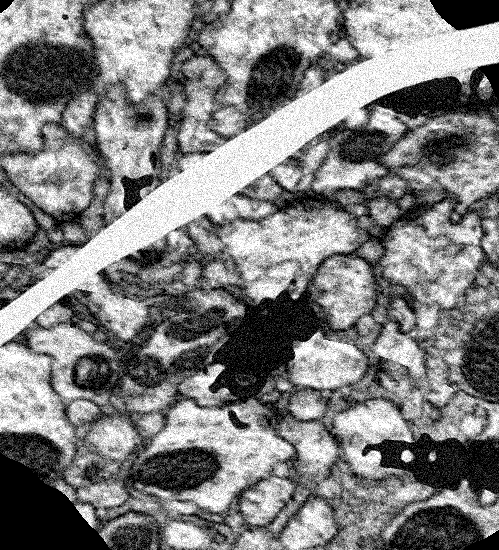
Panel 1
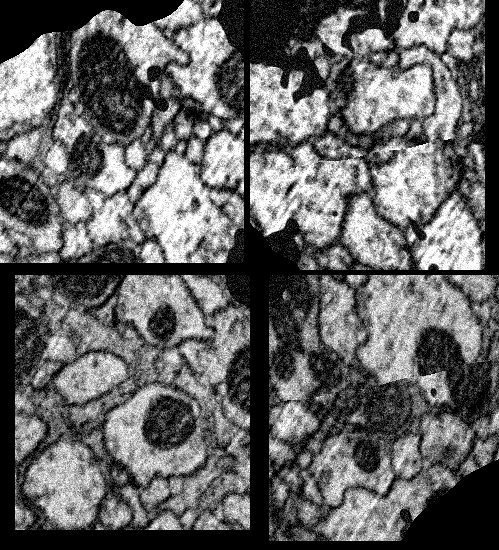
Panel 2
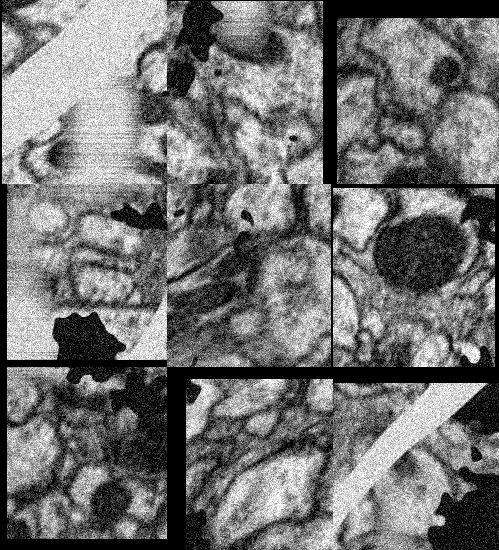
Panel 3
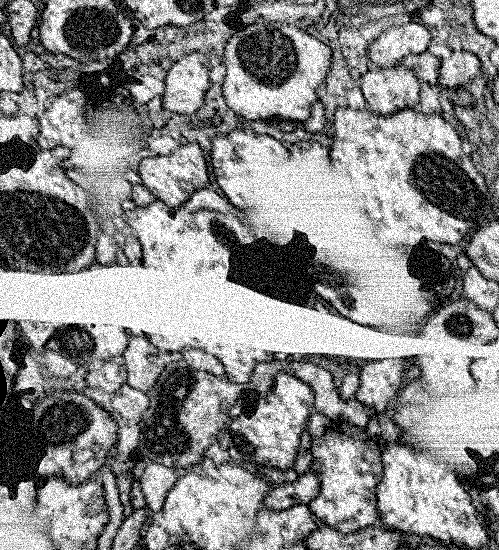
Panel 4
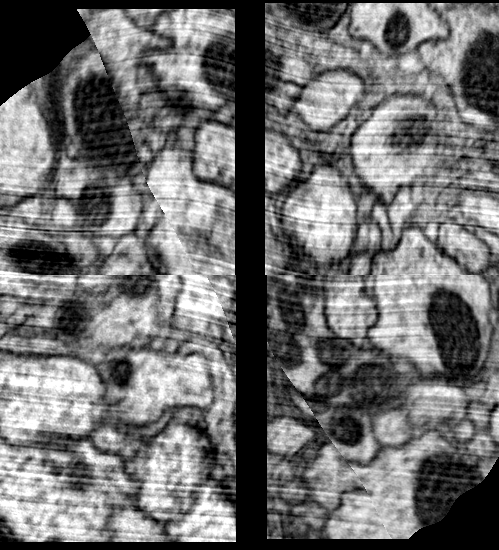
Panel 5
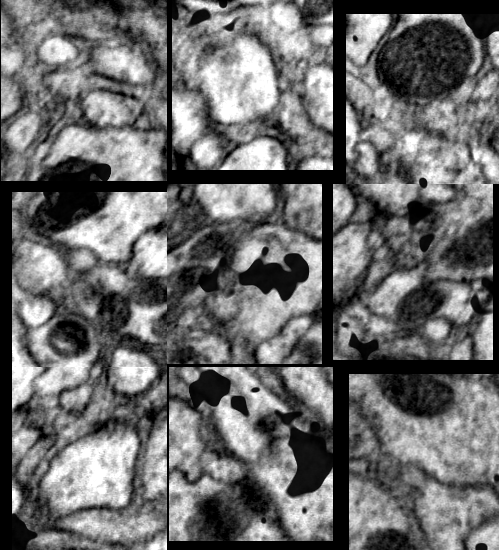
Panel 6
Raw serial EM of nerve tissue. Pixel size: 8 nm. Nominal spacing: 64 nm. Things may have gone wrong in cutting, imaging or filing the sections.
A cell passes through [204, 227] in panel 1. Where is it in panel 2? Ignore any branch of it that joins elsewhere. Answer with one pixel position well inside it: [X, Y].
[388, 60]

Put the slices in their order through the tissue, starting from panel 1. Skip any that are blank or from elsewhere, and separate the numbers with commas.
1, 6, 3, 5, 2, 4

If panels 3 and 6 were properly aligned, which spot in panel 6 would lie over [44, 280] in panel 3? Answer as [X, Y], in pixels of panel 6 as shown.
[53, 103]

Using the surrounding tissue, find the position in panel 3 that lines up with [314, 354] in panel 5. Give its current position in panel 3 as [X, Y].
[159, 123]

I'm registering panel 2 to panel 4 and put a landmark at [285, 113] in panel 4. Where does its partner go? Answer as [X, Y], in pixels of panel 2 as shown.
[133, 472]

